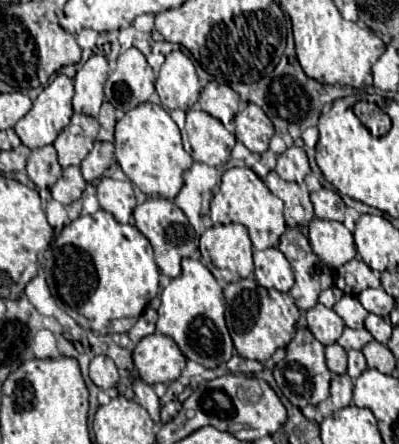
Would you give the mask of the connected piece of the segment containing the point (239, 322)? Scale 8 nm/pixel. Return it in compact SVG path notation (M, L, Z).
M253 276L231 282L223 292L227 300L227 310L225 310L227 328L231 332L235 352L239 356L257 362L267 362L277 348L287 346L291 342L301 312L289 294L261 288Z

